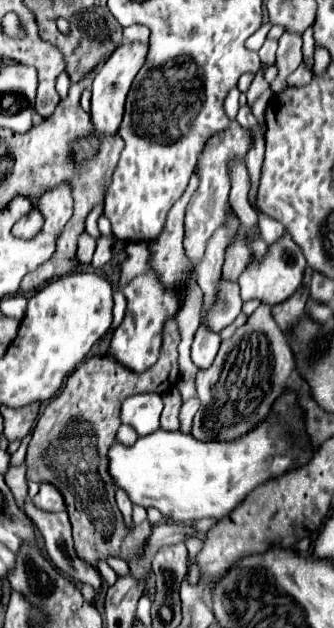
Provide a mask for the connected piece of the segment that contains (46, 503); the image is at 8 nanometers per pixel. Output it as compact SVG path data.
M41 482L41 488L39 488L37 496L33 498L33 502L35 502L35 506L39 506L41 510L47 510L47 512L61 512L61 510L65 510L63 496L49 482Z

